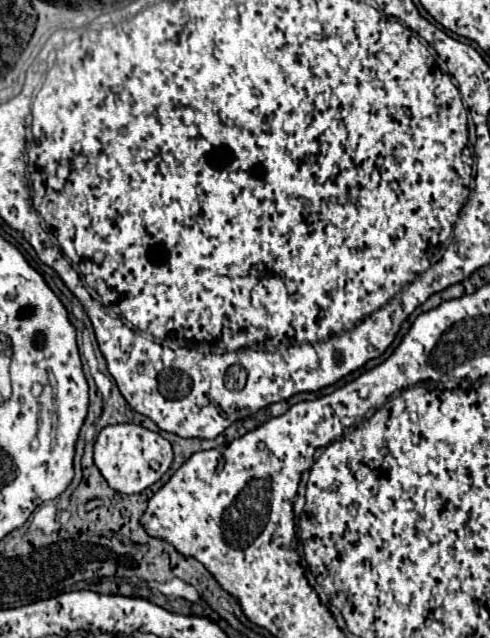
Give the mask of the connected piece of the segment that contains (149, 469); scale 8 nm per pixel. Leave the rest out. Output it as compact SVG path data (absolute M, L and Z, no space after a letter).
M132 423L108 425L96 437L94 463L114 491L126 495L140 493L152 483L156 483L168 471L172 463L172 447L164 437L160 437L158 433L146 427L132 425Z

